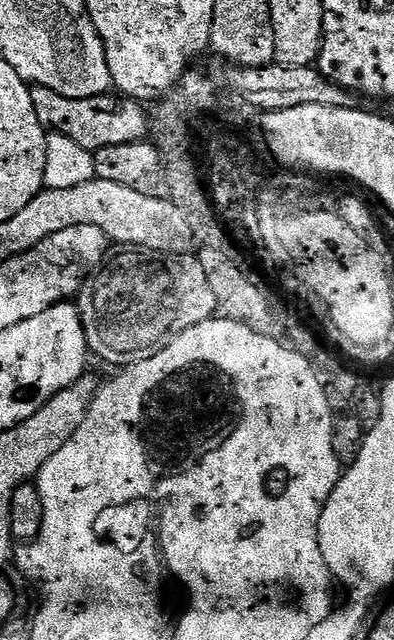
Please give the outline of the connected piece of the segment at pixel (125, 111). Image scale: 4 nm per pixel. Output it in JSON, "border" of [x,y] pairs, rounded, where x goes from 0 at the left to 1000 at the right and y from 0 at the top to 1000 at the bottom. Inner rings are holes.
{"border":[[[76,134],[76,148],[81,169],[91,169],[91,188],[102,188],[119,206],[173,213],[173,219],[193,219],[203,231],[231,238],[274,231],[284,225],[363,220],[381,200],[383,186],[371,181],[371,172],[360,167],[368,164],[338,153],[292,150],[279,144],[221,153],[175,153],[109,134]]]}

